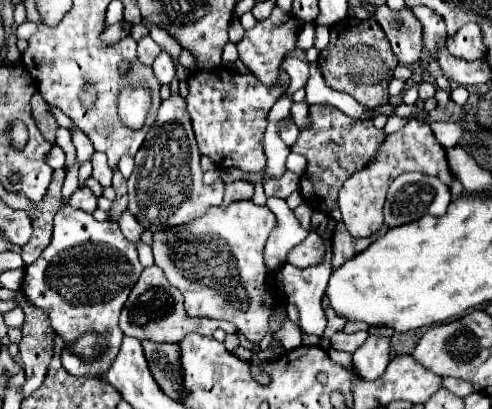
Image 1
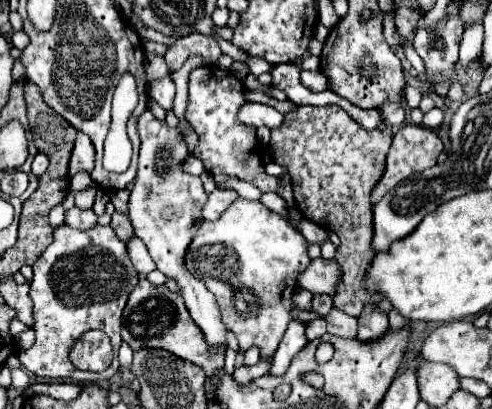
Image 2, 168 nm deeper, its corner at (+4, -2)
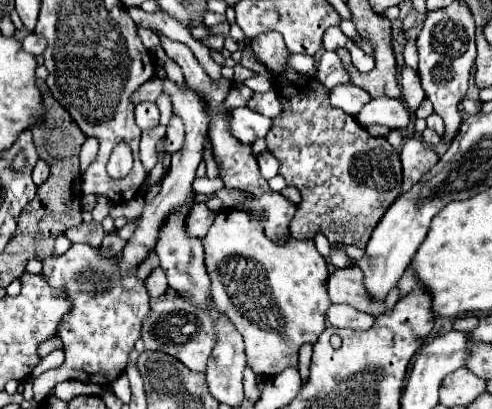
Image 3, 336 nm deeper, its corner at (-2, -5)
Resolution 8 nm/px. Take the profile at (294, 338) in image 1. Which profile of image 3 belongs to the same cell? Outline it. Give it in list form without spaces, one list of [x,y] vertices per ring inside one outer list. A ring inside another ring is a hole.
[[[222,210],[216,214],[216,220],[208,232],[208,236],[204,238],[204,250],[206,250],[206,270],[210,276],[210,298],[212,304],[220,310],[226,312],[226,318],[236,326],[236,330],[240,332],[242,340],[244,340],[244,350],[246,350],[246,358],[248,358],[248,366],[252,368],[254,374],[262,376],[262,378],[272,378],[278,376],[284,368],[298,368],[298,350],[304,344],[314,344],[318,340],[318,336],[324,332],[326,328],[326,310],[332,304],[328,298],[328,290],[326,290],[326,280],[328,280],[328,268],[326,268],[326,260],[318,254],[314,242],[296,242],[294,238],[288,238],[282,244],[272,244],[264,232],[260,230],[260,218],[252,218],[252,214],[244,212],[244,210]]]

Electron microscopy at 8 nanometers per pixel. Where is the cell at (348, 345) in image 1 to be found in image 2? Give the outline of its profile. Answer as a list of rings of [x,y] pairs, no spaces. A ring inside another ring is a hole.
[[[332,309],[326,315],[326,323],[328,323],[328,333],[334,337],[342,337],[342,339],[354,339],[356,331],[358,331],[358,319],[350,317],[338,309]]]

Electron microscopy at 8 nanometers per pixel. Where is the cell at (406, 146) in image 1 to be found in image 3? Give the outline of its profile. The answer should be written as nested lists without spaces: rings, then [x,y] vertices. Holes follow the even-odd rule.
[[[406,138],[400,160],[402,160],[402,168],[404,168],[402,192],[408,192],[438,162],[438,156],[422,140]]]

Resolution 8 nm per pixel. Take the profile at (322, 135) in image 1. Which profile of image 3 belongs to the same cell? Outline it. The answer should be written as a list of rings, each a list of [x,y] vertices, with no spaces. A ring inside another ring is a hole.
[[[266,32],[252,38],[252,48],[260,64],[268,68],[274,80],[274,88],[278,92],[282,112],[272,118],[272,128],[266,134],[268,152],[272,152],[280,162],[280,174],[284,176],[288,186],[296,186],[302,194],[302,202],[298,204],[298,212],[290,224],[290,234],[294,240],[312,240],[318,232],[324,234],[330,244],[366,244],[370,240],[372,230],[384,216],[384,212],[392,206],[392,202],[400,196],[402,190],[402,164],[398,152],[386,142],[386,138],[372,138],[366,130],[356,122],[354,116],[344,114],[344,110],[334,108],[330,104],[330,90],[320,84],[314,76],[298,74],[288,66],[290,52],[276,32]]]

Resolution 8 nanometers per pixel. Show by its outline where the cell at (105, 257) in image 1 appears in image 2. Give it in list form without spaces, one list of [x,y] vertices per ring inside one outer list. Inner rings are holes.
[[[60,225],[54,229],[54,241],[44,255],[38,257],[32,269],[34,279],[30,283],[30,297],[34,303],[36,343],[34,347],[19,352],[20,363],[38,377],[52,377],[64,383],[98,383],[116,375],[120,369],[118,347],[122,343],[120,317],[130,291],[138,283],[138,271],[114,229],[110,225],[96,225],[80,231]],[[88,329],[104,331],[114,347],[114,361],[102,373],[78,371],[68,359],[72,343]]]

